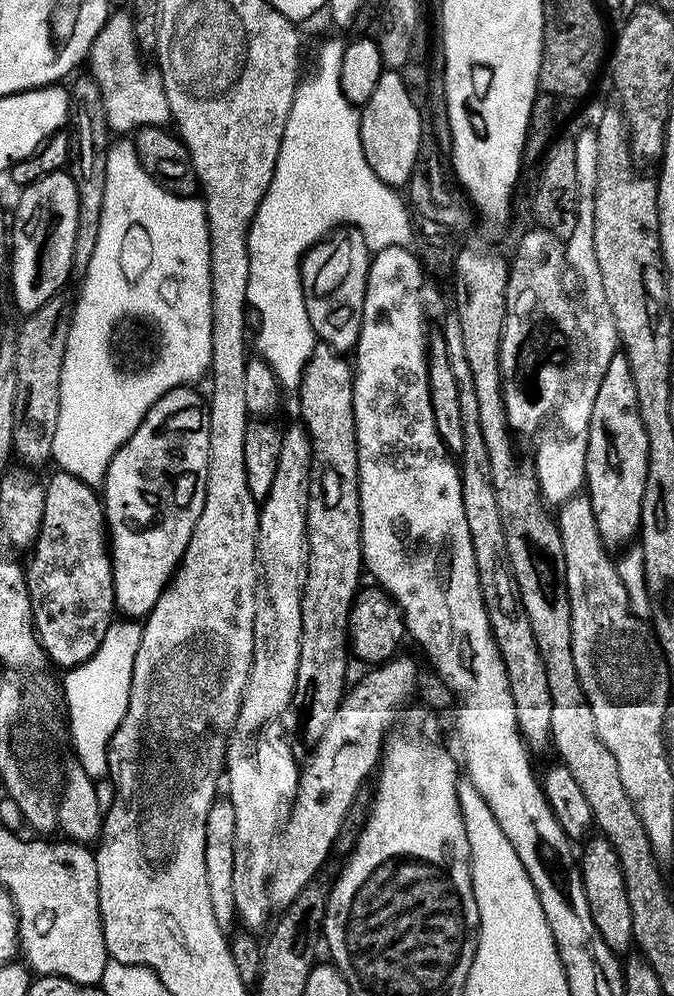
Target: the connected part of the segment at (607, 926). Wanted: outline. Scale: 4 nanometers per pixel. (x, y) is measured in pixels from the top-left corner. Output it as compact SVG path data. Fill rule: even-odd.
M603 834L595 835L587 837L589 840L584 844L584 853L578 856L582 886L586 890L586 902L590 902L594 926L598 926L598 934L602 934L602 942L606 942L612 952L624 954L633 947L634 934L634 917L630 914L630 898L626 898L624 871L614 846L610 846Z

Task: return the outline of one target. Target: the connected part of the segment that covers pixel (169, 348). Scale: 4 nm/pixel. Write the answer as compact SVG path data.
M120 138L109 143L106 158L106 194L102 206L102 222L98 226L98 246L94 246L94 258L90 258L88 275L83 277L80 297L74 300L72 322L68 326L68 341L62 366L62 382L60 383L60 413L58 426L54 430L52 443L52 460L63 471L77 476L82 482L93 486L103 485L104 469L112 455L121 448L138 430L142 418L166 394L175 388L195 385L195 380L205 379L212 366L212 263L210 262L210 238L208 237L208 213L204 210L203 199L190 196L177 196L167 188L154 182L146 170L138 162L136 145L131 139Z

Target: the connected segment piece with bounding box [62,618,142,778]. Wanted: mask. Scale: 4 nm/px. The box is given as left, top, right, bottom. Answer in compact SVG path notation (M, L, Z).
M113 619L96 653L86 662L63 673L62 700L66 705L66 726L70 736L72 732L72 742L80 758L79 767L84 768L86 774L93 778L109 775L108 747L126 714L132 667L141 638L142 627L135 619Z

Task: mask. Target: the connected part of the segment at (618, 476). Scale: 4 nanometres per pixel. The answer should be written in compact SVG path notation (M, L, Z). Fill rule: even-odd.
M617 350L614 358L610 358L610 366L606 366L602 383L598 385L594 410L590 410L584 471L586 495L592 507L596 530L609 550L623 549L629 543L627 540L631 536L633 539L640 531L647 465L646 426L642 426L638 393L634 390L634 374L630 372L630 362L623 351Z

